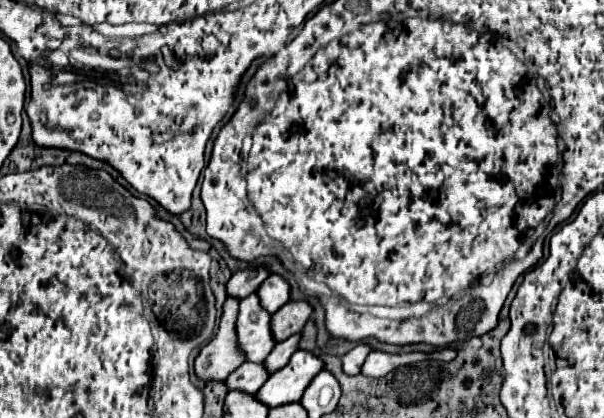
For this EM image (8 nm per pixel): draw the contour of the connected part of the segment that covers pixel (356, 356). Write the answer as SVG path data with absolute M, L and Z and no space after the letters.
M367 343L355 345L349 353L343 355L343 371L347 375L357 375L363 367L363 361L367 359L367 353L371 353L371 347Z

